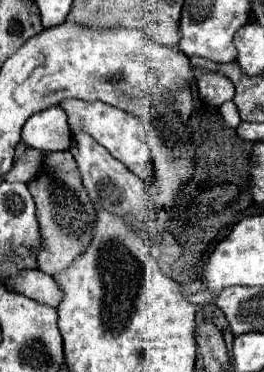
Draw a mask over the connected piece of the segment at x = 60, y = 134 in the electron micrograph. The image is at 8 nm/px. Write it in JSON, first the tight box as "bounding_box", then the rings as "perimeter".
{"bounding_box":[20,105,70,151],"perimeter":[[[56,105],[32,115],[24,129],[20,145],[36,147],[42,151],[64,151],[70,147],[70,127],[66,123],[66,113]]]}

